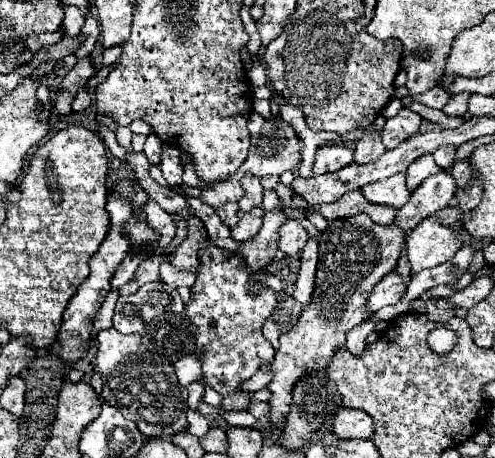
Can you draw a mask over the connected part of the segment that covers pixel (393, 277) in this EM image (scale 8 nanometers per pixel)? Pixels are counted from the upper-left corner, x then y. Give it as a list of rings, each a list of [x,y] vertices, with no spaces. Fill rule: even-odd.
[[[391,271],[385,279],[381,279],[369,301],[367,301],[367,309],[369,311],[379,311],[381,307],[387,307],[387,305],[395,305],[407,291],[407,283],[401,279],[401,275],[397,271]]]

